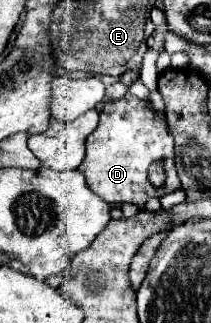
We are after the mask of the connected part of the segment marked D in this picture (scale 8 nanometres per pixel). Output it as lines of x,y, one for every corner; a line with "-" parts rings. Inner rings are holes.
127,95
111,105
105,105
99,117
97,129
87,137
87,153
79,171
85,175
87,185
107,203
125,203
131,201
139,207
145,207
149,197
157,197
155,189
167,189
165,193
181,187
175,161
173,161
173,139
167,133
165,121
155,117
151,103
141,101
133,95
-
161,161
165,171
165,183
153,187
149,183
149,163

